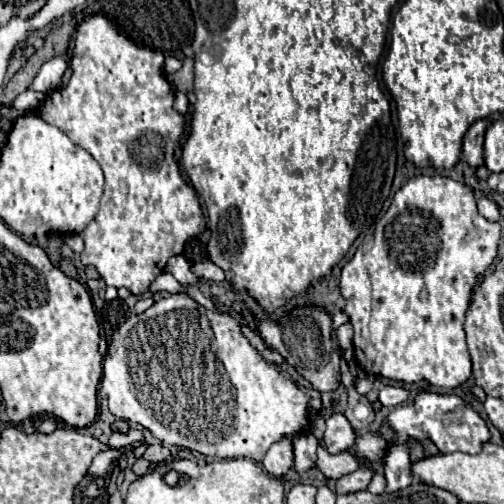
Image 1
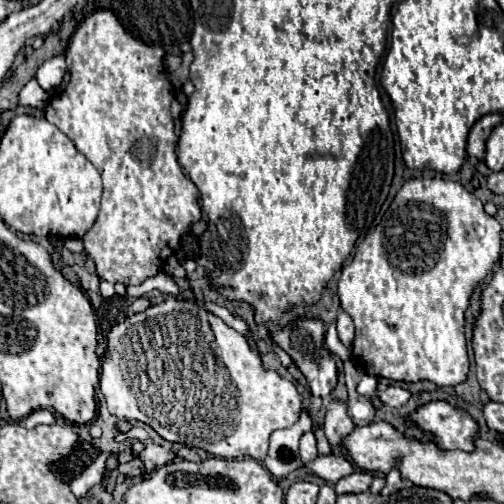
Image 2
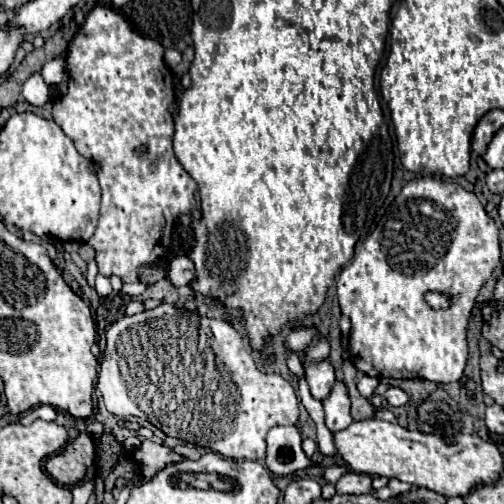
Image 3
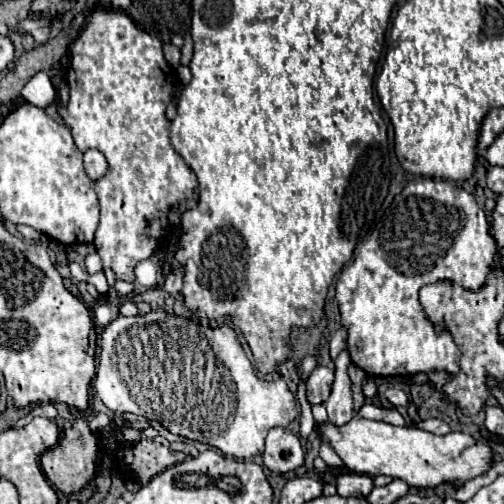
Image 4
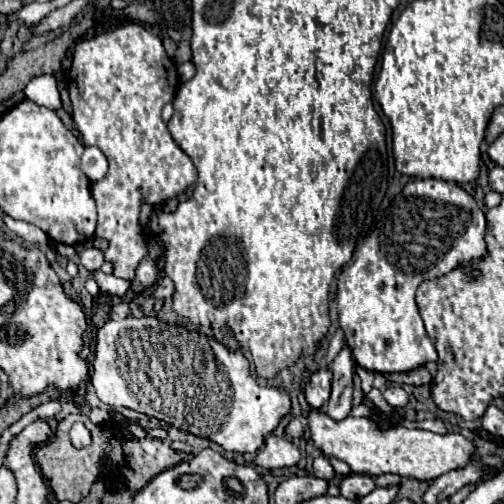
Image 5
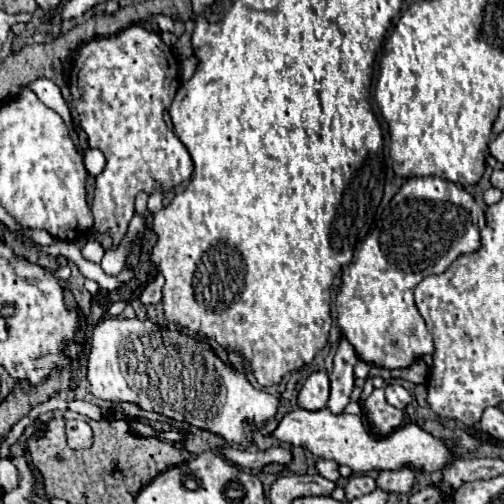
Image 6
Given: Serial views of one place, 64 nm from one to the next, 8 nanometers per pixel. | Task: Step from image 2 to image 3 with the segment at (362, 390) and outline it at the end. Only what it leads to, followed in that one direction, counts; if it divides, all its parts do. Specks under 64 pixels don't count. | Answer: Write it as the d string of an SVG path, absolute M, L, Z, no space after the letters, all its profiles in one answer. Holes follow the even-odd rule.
M364 376L364 378L358 382L358 390L360 390L360 394L362 394L364 398L370 398L370 396L374 394L376 386L378 386L378 378L372 378L372 376Z

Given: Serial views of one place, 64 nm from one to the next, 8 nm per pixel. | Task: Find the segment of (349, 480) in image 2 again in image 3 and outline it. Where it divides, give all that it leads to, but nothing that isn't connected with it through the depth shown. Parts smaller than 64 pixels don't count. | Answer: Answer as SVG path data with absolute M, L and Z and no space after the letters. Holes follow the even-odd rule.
M348 472L336 482L338 494L366 494L372 492L372 476L360 472Z

